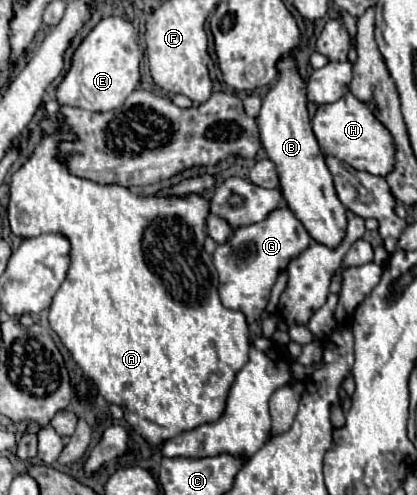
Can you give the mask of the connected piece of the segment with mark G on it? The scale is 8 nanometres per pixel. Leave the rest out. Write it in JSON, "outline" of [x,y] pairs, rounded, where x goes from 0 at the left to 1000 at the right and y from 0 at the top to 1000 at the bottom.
{"outline":[[[686,416],[647,428],[624,453],[566,461],[556,485],[547,485],[547,493],[518,497],[513,509],[513,537],[528,558],[528,602],[537,618],[576,626],[590,634],[595,651],[614,651],[643,614],[647,586],[671,545],[681,545],[700,521],[719,517],[743,489],[748,481]]]}

